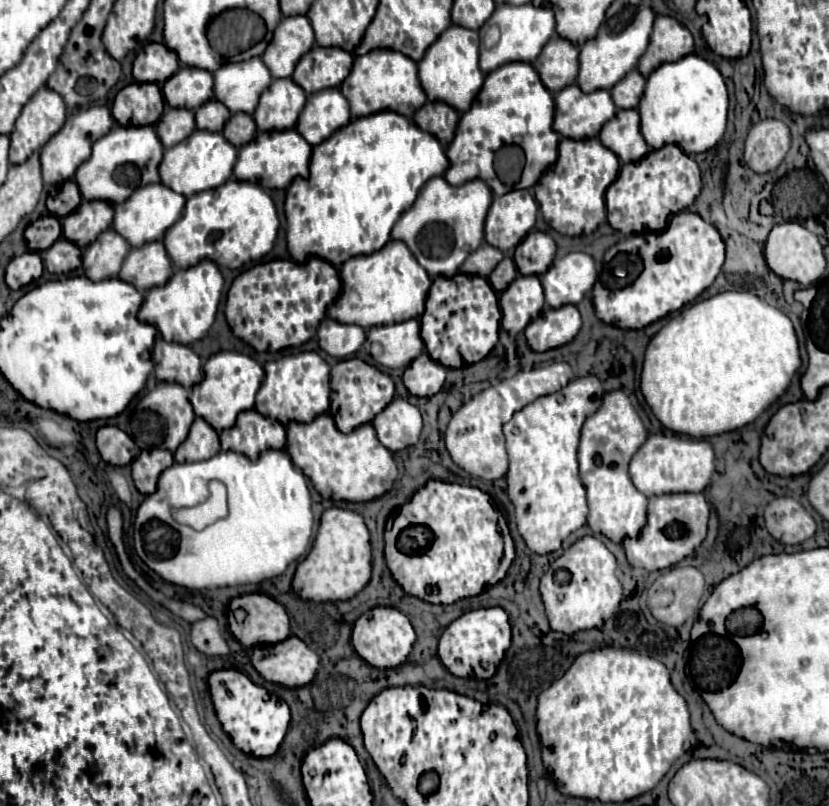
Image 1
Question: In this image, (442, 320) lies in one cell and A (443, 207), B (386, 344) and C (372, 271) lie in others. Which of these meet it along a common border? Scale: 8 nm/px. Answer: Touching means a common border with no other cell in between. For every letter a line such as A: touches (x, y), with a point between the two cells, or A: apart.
A: touches (445, 276)
B: touches (421, 335)
C: touches (426, 298)

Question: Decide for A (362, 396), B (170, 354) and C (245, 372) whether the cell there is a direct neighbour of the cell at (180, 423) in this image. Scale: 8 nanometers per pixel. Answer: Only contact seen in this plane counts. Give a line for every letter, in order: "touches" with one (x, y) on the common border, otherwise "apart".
A: apart
B: touches (176, 382)
C: touches (190, 403)

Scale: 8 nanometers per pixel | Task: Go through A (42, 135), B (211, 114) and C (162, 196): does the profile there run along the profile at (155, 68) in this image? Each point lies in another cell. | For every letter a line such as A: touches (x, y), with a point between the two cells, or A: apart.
A: apart
B: apart
C: apart

